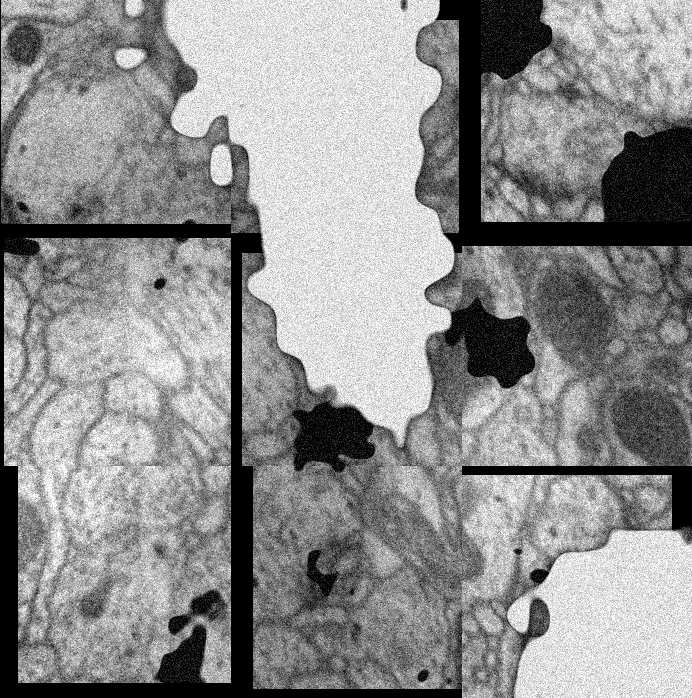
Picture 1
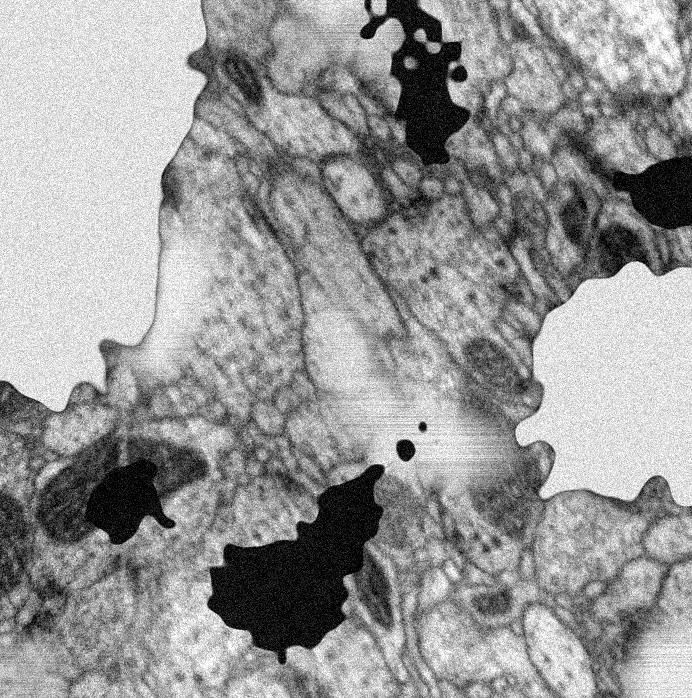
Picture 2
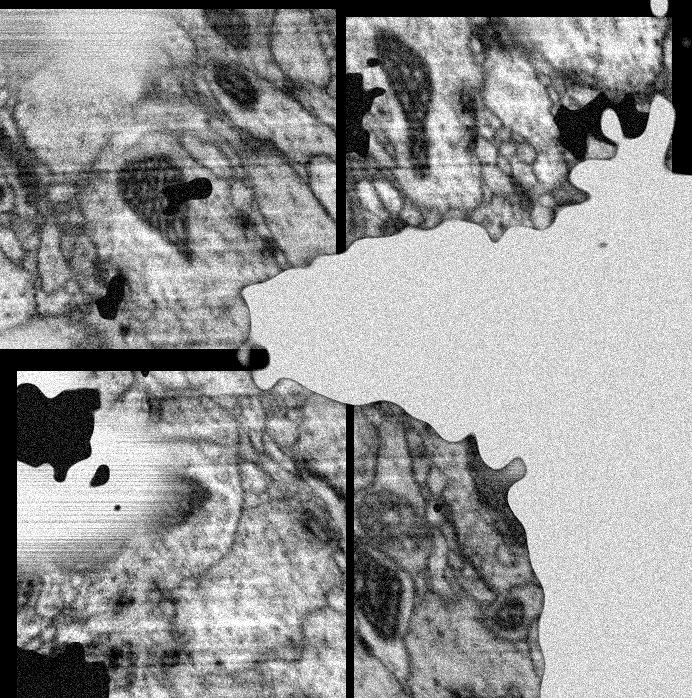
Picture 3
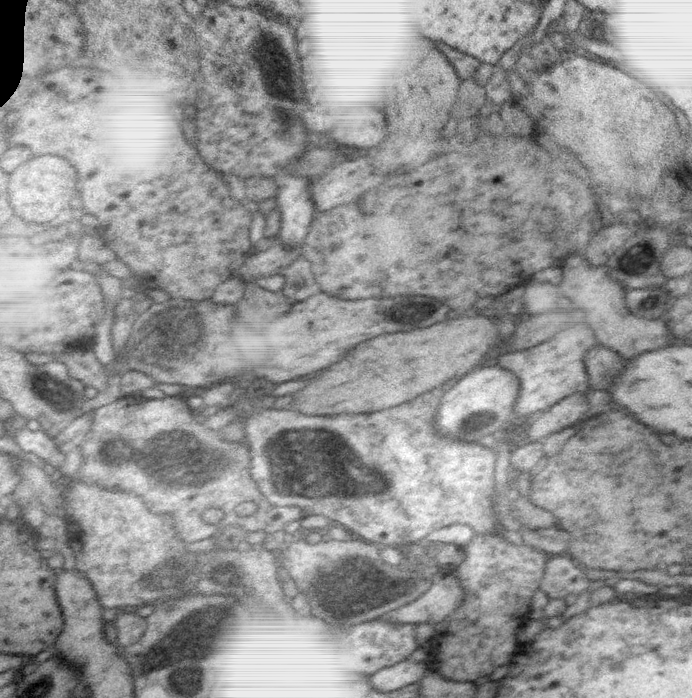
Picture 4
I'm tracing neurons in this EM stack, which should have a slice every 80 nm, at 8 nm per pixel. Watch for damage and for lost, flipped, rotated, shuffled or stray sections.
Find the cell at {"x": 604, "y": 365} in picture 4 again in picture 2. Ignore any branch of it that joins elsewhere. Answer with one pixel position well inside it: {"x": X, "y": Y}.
{"x": 342, "y": 78}

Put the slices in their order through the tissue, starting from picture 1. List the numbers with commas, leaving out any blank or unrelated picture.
1, 4, 2, 3

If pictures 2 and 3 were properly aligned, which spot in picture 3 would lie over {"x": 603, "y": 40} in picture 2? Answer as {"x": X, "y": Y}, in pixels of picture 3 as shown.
{"x": 583, "y": 56}

